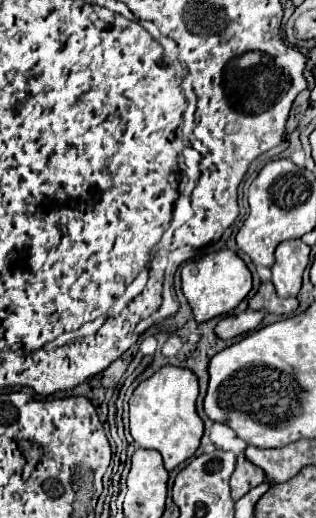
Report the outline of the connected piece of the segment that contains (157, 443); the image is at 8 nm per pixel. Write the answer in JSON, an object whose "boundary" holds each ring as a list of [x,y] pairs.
{"boundary":[[[166,365],[142,381],[130,397],[130,435],[140,449],[156,449],[164,457],[166,471],[190,459],[200,447],[204,423],[196,413],[198,379],[190,369]]]}

